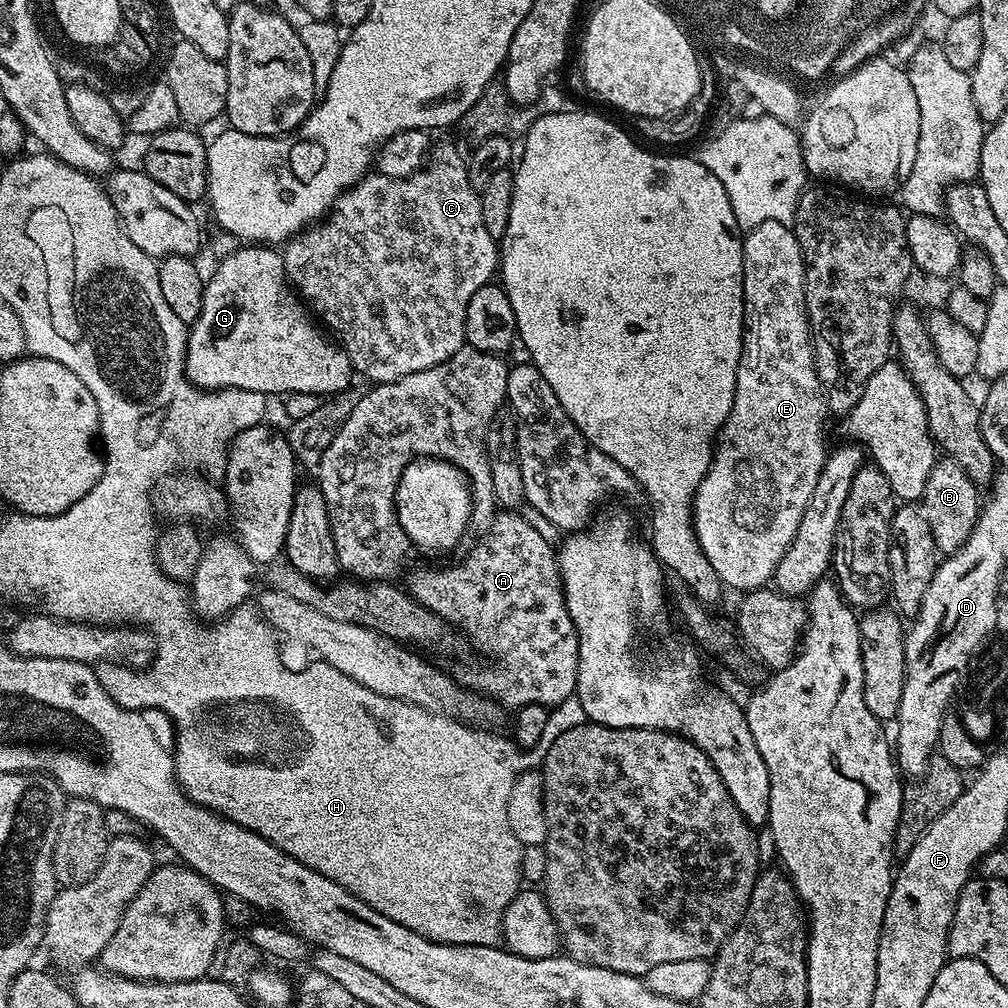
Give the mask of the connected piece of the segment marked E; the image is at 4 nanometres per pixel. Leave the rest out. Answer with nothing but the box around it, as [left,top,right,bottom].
[692,220,826,594]

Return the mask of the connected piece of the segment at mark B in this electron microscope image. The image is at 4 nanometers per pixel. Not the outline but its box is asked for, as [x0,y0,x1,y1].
[922,458,982,554]

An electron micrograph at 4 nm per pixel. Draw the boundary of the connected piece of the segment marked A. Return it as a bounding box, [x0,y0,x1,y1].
[406,510,578,710]

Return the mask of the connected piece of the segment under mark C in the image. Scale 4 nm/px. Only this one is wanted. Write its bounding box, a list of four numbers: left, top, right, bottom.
[282,144,498,384]

